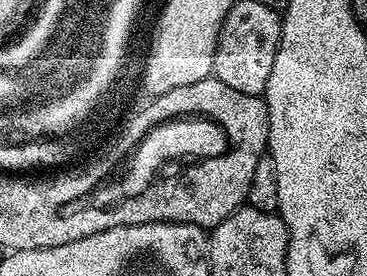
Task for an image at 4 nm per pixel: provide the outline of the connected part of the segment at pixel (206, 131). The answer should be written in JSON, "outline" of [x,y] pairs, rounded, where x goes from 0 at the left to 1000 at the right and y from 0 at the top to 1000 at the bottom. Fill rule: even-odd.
{"outline":[[[542,420],[477,428],[422,457],[403,478],[395,478],[368,522],[341,594],[341,605],[346,605],[338,641],[322,663],[316,656],[292,659],[278,692],[286,696],[289,685],[297,685],[313,696],[316,714],[324,717],[376,714],[452,612],[447,609],[450,601],[466,601],[488,583],[523,583],[534,576],[529,558],[507,547],[507,533],[542,533],[548,540],[608,533],[619,543],[627,522],[627,496],[610,471],[616,467],[608,449]],[[463,533],[490,533],[485,540],[485,569],[458,554]]]}

